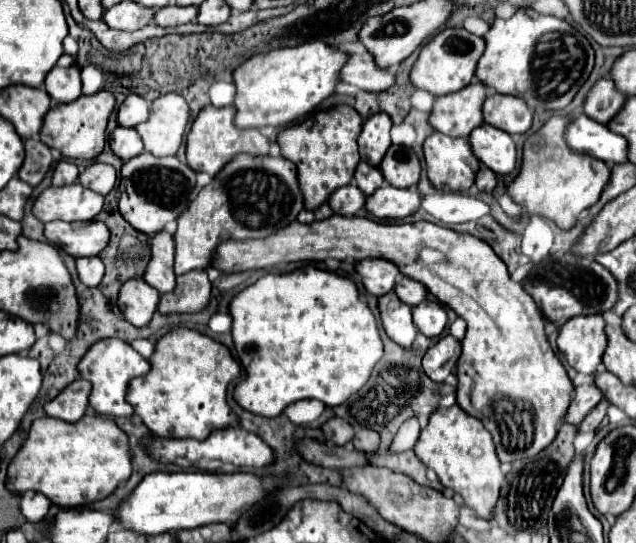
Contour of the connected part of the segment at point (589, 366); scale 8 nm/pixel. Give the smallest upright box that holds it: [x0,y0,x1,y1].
[559,316,607,374]

